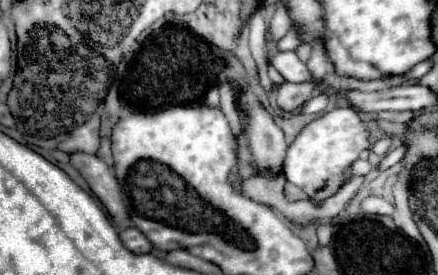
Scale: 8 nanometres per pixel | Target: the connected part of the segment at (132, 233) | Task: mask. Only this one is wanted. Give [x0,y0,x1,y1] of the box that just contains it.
[120,228,152,254]

